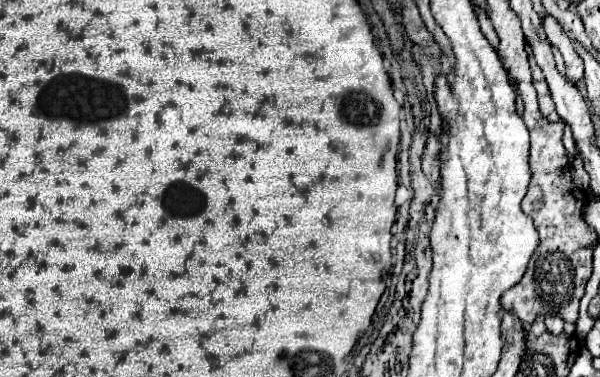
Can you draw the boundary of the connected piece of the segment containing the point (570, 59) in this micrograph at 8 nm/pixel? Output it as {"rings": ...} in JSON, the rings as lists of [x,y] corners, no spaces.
{"rings":[[[556,38],[556,42],[552,42],[560,48],[562,56],[564,56],[564,62],[566,62],[566,76],[574,82],[580,82],[582,80],[582,74],[584,74],[584,64],[582,60],[578,58],[576,50],[572,46],[568,46],[568,38]]]}

